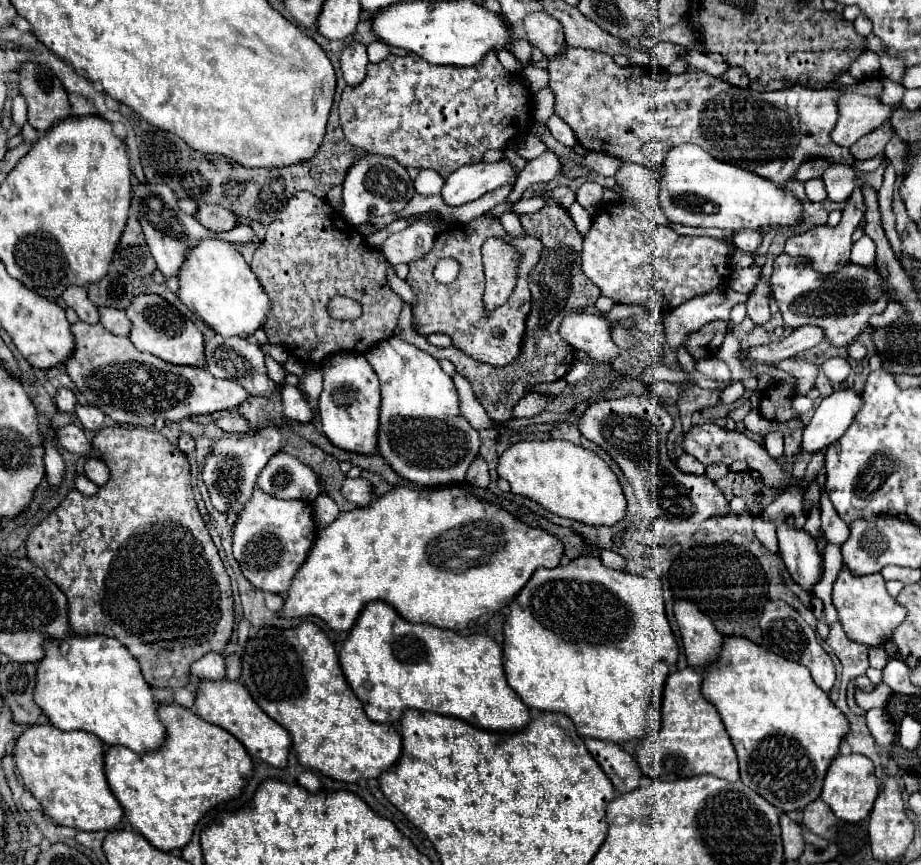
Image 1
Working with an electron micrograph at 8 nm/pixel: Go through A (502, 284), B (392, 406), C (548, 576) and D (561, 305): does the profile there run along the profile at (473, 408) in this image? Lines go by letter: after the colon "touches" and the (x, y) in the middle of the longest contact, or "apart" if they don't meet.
A: apart
B: touches (459, 408)
C: apart
D: touches (476, 397)

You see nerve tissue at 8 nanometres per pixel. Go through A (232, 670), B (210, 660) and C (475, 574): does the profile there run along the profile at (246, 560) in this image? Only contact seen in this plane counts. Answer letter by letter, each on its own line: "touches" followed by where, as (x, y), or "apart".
A: apart
B: apart
C: touches (303, 562)

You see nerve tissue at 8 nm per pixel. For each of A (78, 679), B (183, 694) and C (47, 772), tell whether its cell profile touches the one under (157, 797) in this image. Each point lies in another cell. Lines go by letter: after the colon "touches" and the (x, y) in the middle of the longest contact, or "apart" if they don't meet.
A: touches (146, 751)
B: touches (182, 706)
C: touches (109, 786)

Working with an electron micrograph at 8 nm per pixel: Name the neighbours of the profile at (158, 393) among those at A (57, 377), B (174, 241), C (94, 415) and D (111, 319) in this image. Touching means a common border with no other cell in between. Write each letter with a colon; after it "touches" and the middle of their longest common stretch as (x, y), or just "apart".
A: touches (68, 376)
B: apart
C: touches (100, 409)
D: touches (110, 331)

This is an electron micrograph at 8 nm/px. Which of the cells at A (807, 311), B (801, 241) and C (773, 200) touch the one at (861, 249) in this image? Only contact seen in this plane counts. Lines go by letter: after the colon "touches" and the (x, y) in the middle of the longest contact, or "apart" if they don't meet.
A: touches (862, 265)
B: touches (850, 251)
C: apart

